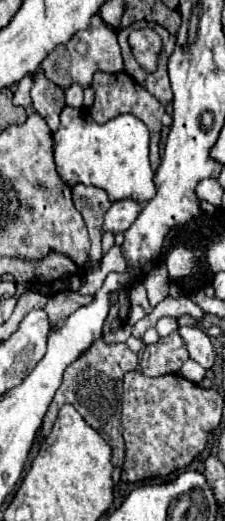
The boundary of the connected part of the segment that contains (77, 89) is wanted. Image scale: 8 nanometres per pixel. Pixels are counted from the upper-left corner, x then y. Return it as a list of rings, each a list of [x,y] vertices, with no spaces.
[[[75,82],[67,88],[65,92],[65,100],[67,100],[67,106],[75,106],[75,108],[81,108],[83,106],[83,88]]]

